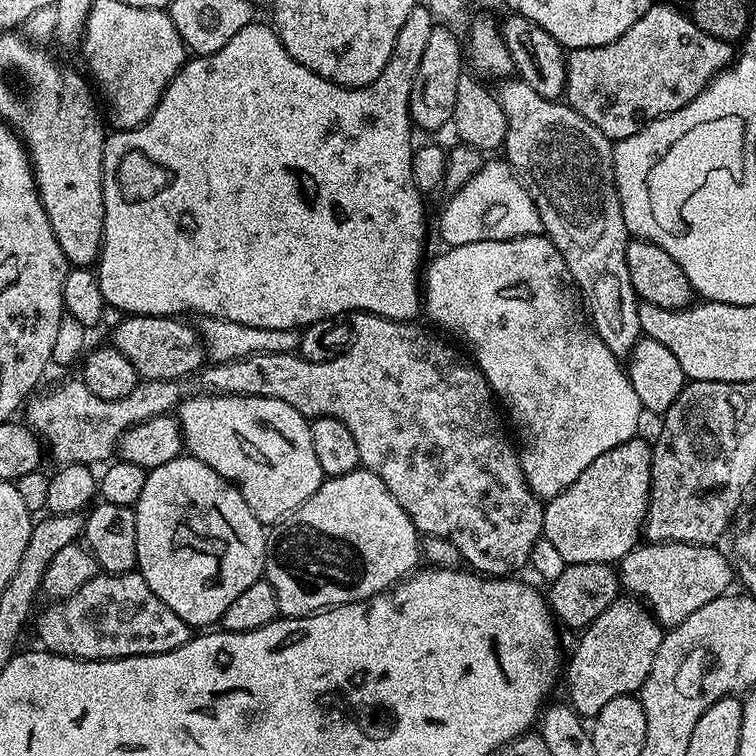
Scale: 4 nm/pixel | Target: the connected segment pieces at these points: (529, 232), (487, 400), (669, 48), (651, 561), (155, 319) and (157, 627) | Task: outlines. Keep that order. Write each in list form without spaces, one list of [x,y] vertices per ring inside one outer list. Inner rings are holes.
[[[489,159],[477,170],[474,178],[447,197],[448,205],[440,216],[440,232],[448,246],[482,242],[483,240],[513,240],[519,236],[539,236],[540,215],[524,183],[503,159]]]
[[[373,312],[355,313],[354,320],[356,320],[356,337],[353,338],[352,345],[349,348],[347,345],[340,355],[334,357],[333,360],[310,362],[296,352],[263,352],[262,354],[247,356],[241,360],[231,360],[225,364],[213,363],[199,373],[198,379],[208,387],[205,389],[216,394],[278,398],[282,402],[286,402],[286,406],[294,406],[294,410],[298,410],[298,414],[303,416],[309,418],[317,416],[338,418],[338,422],[342,422],[342,426],[346,426],[346,430],[350,430],[354,443],[358,445],[358,458],[361,465],[374,474],[378,474],[378,478],[382,478],[382,482],[386,482],[386,490],[390,490],[390,494],[394,494],[394,502],[398,502],[398,506],[402,506],[402,510],[406,510],[410,522],[414,522],[417,533],[423,534],[425,537],[427,537],[426,535],[437,536],[440,540],[448,539],[460,551],[460,556],[468,563],[465,565],[469,569],[489,578],[504,578],[509,574],[519,573],[516,571],[531,558],[536,543],[541,543],[544,530],[544,504],[540,497],[534,495],[530,490],[530,486],[524,477],[524,471],[520,468],[517,449],[514,447],[510,436],[510,441],[508,441],[508,436],[504,433],[503,426],[500,425],[501,413],[494,403],[492,387],[486,382],[486,378],[475,363],[469,362],[467,359],[465,359],[466,361],[459,360],[456,356],[448,356],[447,346],[442,341],[427,336],[419,328],[419,323],[387,320],[384,316],[375,316]]]
[[[654,2],[650,6],[650,10],[646,10],[646,14],[642,14],[642,18],[638,18],[638,22],[634,22],[634,26],[630,26],[630,30],[626,30],[626,34],[622,34],[618,38],[614,38],[614,42],[610,42],[606,46],[594,46],[593,48],[574,48],[567,53],[566,56],[566,86],[564,87],[564,96],[566,102],[578,114],[582,114],[582,118],[586,118],[586,122],[590,122],[598,130],[602,130],[602,134],[607,136],[609,140],[615,142],[617,140],[625,140],[634,134],[638,134],[644,128],[644,125],[650,120],[656,120],[660,116],[669,116],[674,110],[682,110],[682,106],[686,106],[694,98],[698,98],[698,94],[702,94],[702,90],[708,86],[708,83],[714,79],[719,72],[723,72],[725,68],[731,65],[734,59],[733,45],[727,40],[719,40],[710,34],[706,34],[706,30],[698,27],[692,21],[691,15],[687,11],[679,12],[676,8],[671,8],[668,4],[660,4]]]
[[[641,543],[618,561],[620,587],[625,593],[646,602],[652,615],[665,629],[672,628],[676,624],[681,624],[686,618],[690,618],[694,610],[702,610],[706,602],[714,602],[714,598],[725,595],[731,589],[728,587],[731,586],[732,580],[734,584],[733,561],[727,555],[724,557],[718,549],[719,547],[707,544]]]
[[[125,315],[120,323],[111,329],[111,347],[118,349],[126,358],[130,358],[130,366],[139,374],[141,380],[179,380],[184,376],[199,373],[206,364],[204,341],[195,327],[192,328],[184,321],[184,318],[174,316],[129,316]]]
[[[139,571],[117,572],[115,574],[97,574],[86,586],[82,586],[65,600],[49,603],[44,612],[44,644],[49,652],[61,656],[75,656],[77,660],[118,660],[122,656],[149,656],[162,654],[182,646],[191,640],[194,632],[188,627],[150,586]]]

